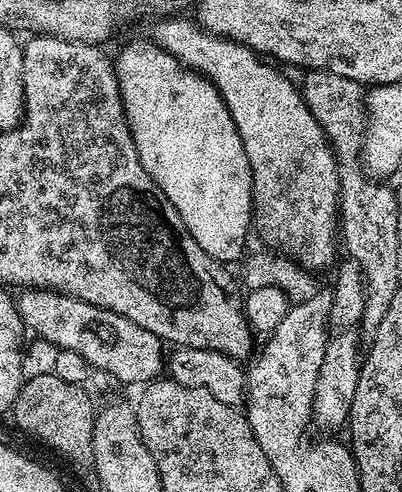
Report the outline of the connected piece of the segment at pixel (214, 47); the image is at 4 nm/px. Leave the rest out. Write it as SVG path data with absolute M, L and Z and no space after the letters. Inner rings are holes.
M183 19L160 20L156 24L159 26L155 29L153 40L188 69L208 77L231 112L251 168L254 232L259 232L268 250L283 254L302 269L320 271L329 268L335 261L335 245L337 249L339 171L335 167L335 156L327 144L327 136L321 131L317 119L313 119L309 107L305 107L296 82L294 85L285 74L274 69L274 64L268 63L249 47L224 37L215 37L194 20L179 20Z

